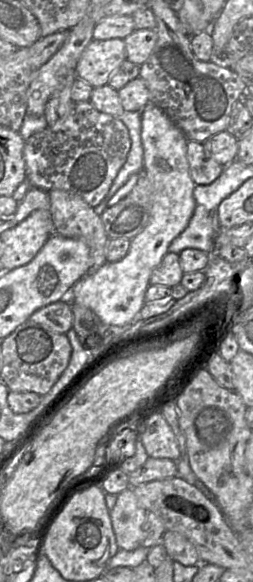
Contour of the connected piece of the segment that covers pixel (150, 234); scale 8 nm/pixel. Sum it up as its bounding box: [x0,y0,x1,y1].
[69,103,196,327]

